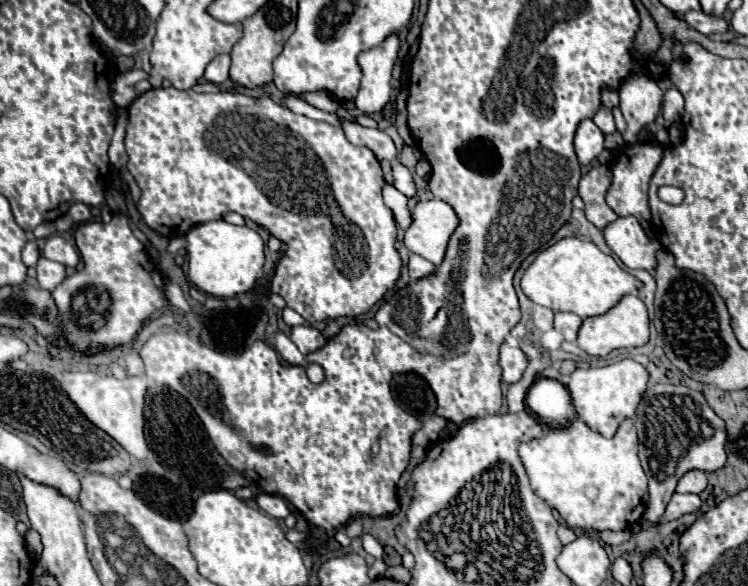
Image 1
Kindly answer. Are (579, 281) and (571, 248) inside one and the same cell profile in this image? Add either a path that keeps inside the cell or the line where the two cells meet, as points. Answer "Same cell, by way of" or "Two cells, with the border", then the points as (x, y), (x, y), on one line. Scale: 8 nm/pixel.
Same cell, by way of (573, 266)

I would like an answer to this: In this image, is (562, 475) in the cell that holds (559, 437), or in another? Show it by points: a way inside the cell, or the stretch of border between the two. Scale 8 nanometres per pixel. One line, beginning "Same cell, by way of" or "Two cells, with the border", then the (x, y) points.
Same cell, by way of (558, 456)

